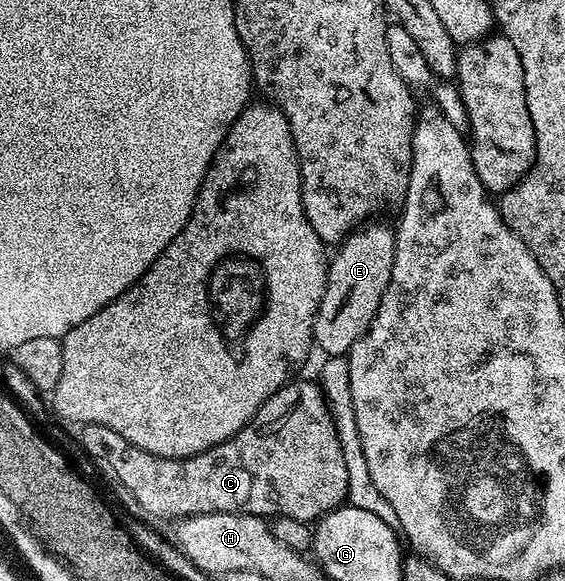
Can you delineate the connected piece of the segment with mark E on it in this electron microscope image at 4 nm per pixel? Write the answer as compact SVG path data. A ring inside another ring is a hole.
M371 220L366 224L360 225L358 228L351 231L342 242L338 243L336 252L334 251L333 257L330 259L327 268L327 283L325 284L325 296L321 296L321 308L317 308L317 316L315 317L315 328L313 331L313 342L316 347L319 346L324 351L324 355L348 355L351 353L353 344L357 344L357 340L361 340L361 336L369 328L369 324L373 320L373 316L377 316L377 308L381 304L381 296L385 296L387 285L389 284L389 276L393 272L393 260L395 259L395 232L389 225L382 226L381 223L375 222L379 220Z

